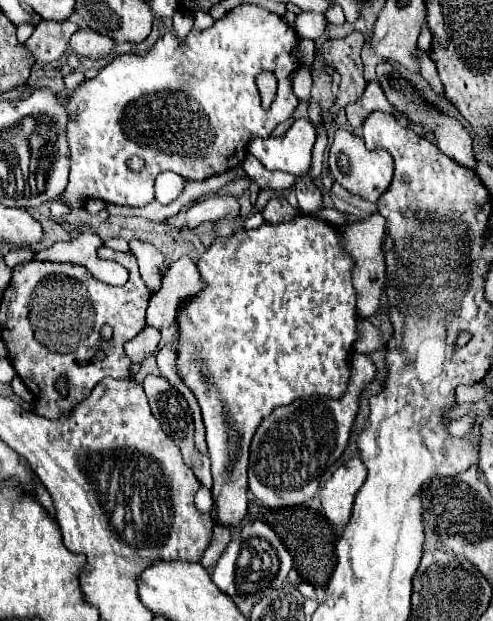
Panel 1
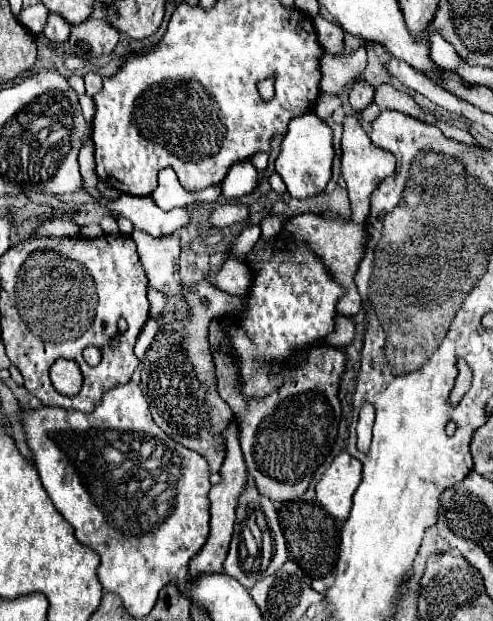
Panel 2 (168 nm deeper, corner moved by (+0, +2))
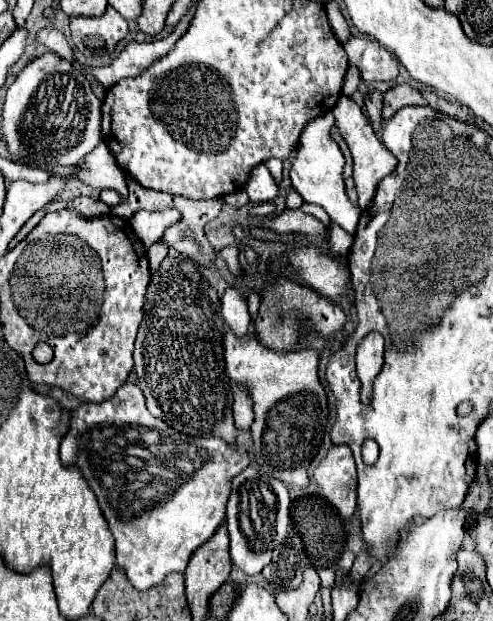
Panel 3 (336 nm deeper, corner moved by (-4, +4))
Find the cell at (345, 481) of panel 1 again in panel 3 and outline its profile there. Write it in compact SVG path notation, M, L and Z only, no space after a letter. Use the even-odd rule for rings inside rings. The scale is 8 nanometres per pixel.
M336 445L326 459L316 467L314 479L324 497L340 511L342 517L352 517L356 511L356 463L350 447Z

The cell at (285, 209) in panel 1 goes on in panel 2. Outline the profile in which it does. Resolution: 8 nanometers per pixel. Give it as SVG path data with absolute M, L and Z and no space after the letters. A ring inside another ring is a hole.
M270 215L270 217L266 217L264 221L262 221L262 239L264 241L270 241L270 239L274 239L280 231L282 231L282 225L284 225L284 221L280 219L280 217L276 217L276 215Z

